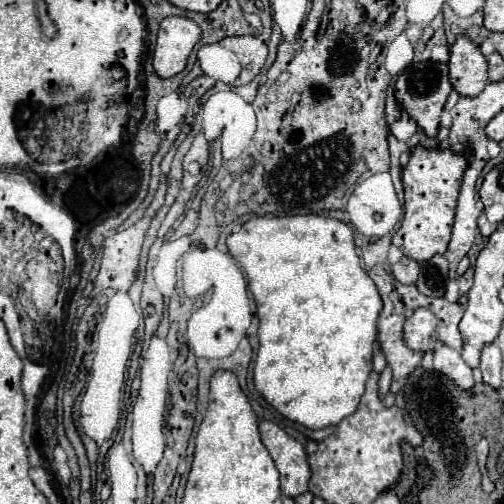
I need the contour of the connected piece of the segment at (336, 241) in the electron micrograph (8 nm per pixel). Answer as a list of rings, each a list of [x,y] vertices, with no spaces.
[[[319,214],[265,218],[255,216],[227,238],[231,256],[243,266],[247,286],[257,304],[259,349],[253,380],[257,392],[287,420],[317,430],[339,424],[357,410],[365,382],[373,370],[381,294],[361,268],[353,232],[347,224]]]

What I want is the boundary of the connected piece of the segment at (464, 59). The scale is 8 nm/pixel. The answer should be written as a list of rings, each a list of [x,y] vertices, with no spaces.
[[[457,38],[451,46],[449,80],[453,90],[461,96],[477,96],[487,86],[487,60],[479,52],[477,44],[467,38]]]

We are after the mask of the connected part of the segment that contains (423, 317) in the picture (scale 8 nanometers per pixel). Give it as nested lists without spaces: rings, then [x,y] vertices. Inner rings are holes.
[[[417,308],[405,320],[405,344],[417,352],[433,350],[437,342],[437,318],[427,308]]]

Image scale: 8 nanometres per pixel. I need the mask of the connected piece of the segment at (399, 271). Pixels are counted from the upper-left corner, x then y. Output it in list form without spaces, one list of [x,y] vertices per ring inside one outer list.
[[[401,258],[397,264],[393,264],[393,276],[401,284],[415,284],[415,280],[419,276],[419,264],[415,260]]]

